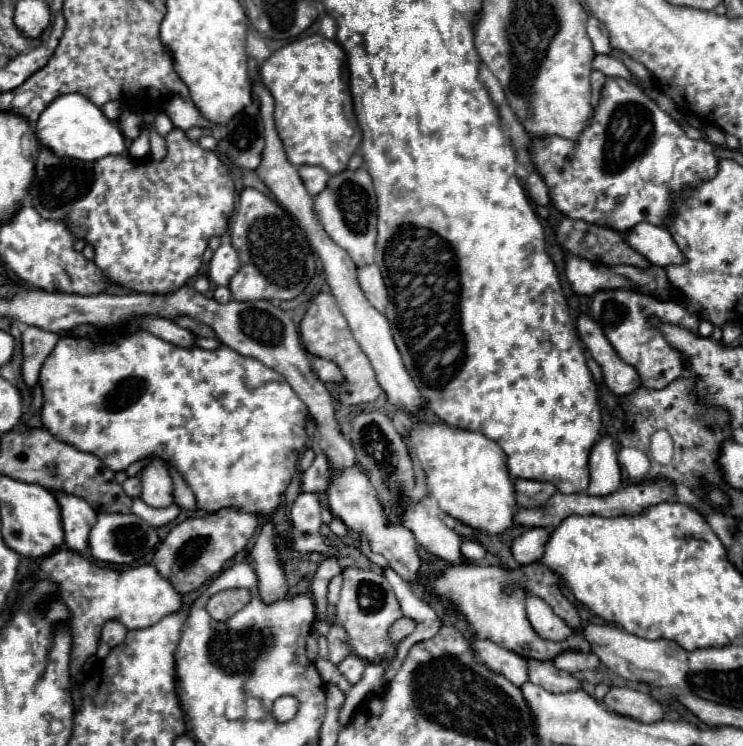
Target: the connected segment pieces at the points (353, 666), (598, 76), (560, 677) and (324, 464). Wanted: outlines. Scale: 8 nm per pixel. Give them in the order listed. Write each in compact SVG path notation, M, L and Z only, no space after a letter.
M349 654L339 666L339 672L351 682L351 684L357 684L363 676L363 670L365 670L365 660L355 656L355 654Z
M595 70L595 72L591 74L591 88L593 88L591 104L593 104L593 106L597 106L597 102L599 102L599 96L601 96L601 88L603 88L603 84L605 84L605 74Z
M527 660L529 682L543 686L549 692L569 692L581 688L581 684L565 670L559 670L553 660Z
M325 452L317 454L313 464L303 472L303 492L327 492L329 482L333 478L333 468L325 458Z

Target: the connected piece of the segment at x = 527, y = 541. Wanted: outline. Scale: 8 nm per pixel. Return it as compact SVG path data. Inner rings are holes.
M527 530L523 532L519 538L513 540L513 556L519 564L531 564L531 562L537 562L541 556L543 556L543 546L549 538L549 532L547 530Z

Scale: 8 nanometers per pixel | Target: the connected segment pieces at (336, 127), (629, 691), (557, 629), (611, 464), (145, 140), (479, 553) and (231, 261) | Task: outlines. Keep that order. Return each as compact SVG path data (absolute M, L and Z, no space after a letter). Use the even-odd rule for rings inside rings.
M321 34L297 38L273 52L259 68L259 76L275 98L275 126L289 162L315 164L329 174L345 170L361 142L361 128L353 114L347 54L339 42Z
M609 688L601 704L615 714L625 714L627 718L637 718L637 722L657 722L663 718L665 710L649 694L633 688Z
M531 592L525 594L525 610L533 630L545 640L563 642L565 638L577 634L563 618L553 614L553 608L543 598L537 598Z
M603 436L591 450L589 456L591 484L589 494L605 496L615 492L621 486L621 468L617 462L617 448L613 436Z
M143 126L141 134L131 142L129 154L131 154L133 158L139 158L139 160L149 156L149 132L147 132L147 126Z
M477 540L463 542L461 552L463 552L463 556L465 556L467 560L471 560L471 562L479 562L479 560L483 560L483 558L485 558L485 554L487 554L487 550L485 550Z
M223 242L215 252L213 258L209 262L209 278L219 286L227 286L231 276L237 272L239 268L239 258L237 252L233 250L233 246L229 242Z

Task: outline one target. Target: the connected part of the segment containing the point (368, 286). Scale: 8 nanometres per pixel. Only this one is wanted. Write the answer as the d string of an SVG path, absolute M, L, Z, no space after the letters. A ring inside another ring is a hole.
M369 264L369 266L359 266L357 268L357 280L361 290L365 292L365 296L369 298L369 302L379 310L385 312L385 304L387 304L387 288L381 276L381 270L377 264Z

